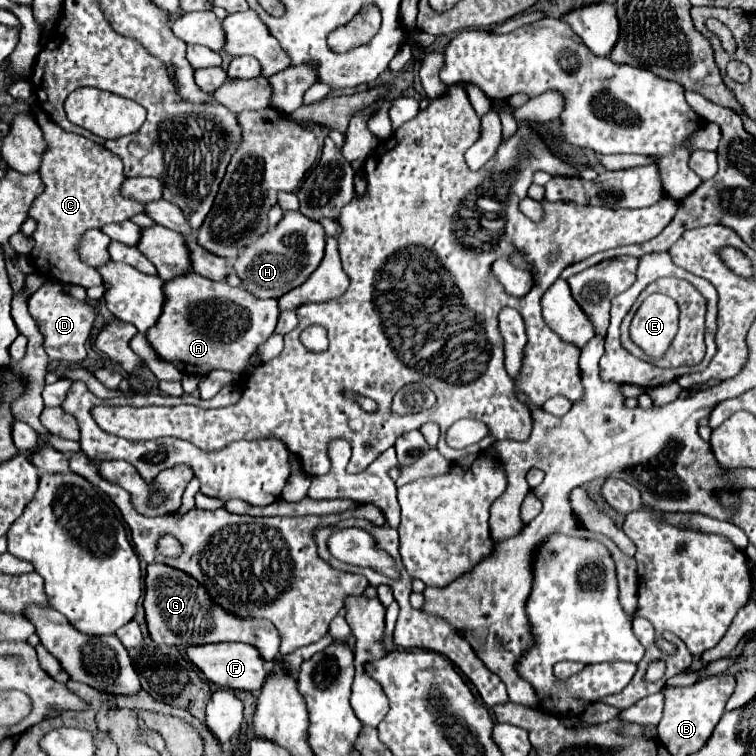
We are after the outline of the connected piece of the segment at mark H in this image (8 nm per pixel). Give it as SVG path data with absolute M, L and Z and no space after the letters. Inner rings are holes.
M286 211L276 227L270 227L258 241L252 241L236 259L234 271L242 287L260 299L282 297L290 289L302 285L324 257L324 229L318 221L304 217L300 211ZM290 237L296 241L290 243Z

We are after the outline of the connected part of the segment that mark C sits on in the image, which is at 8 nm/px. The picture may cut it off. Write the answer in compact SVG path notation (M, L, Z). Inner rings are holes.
M32 103L32 111L36 113L36 121L46 137L46 149L40 165L40 177L46 189L32 201L28 211L28 217L36 221L30 261L36 273L48 281L58 281L62 285L80 285L84 289L102 285L98 271L82 263L76 253L80 235L88 229L100 229L106 223L126 221L132 215L142 213L144 205L120 197L124 165L116 153L82 135L66 133L64 129L54 125L42 109L38 109L38 103Z

